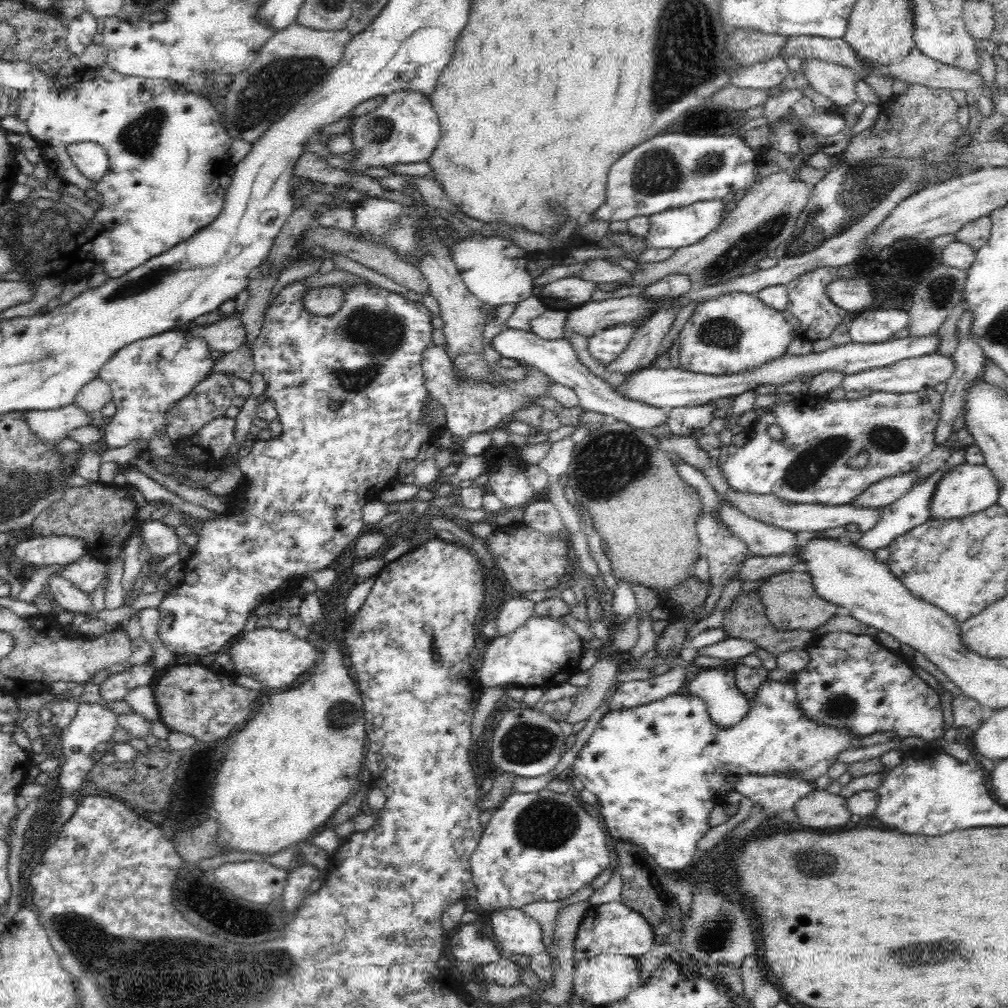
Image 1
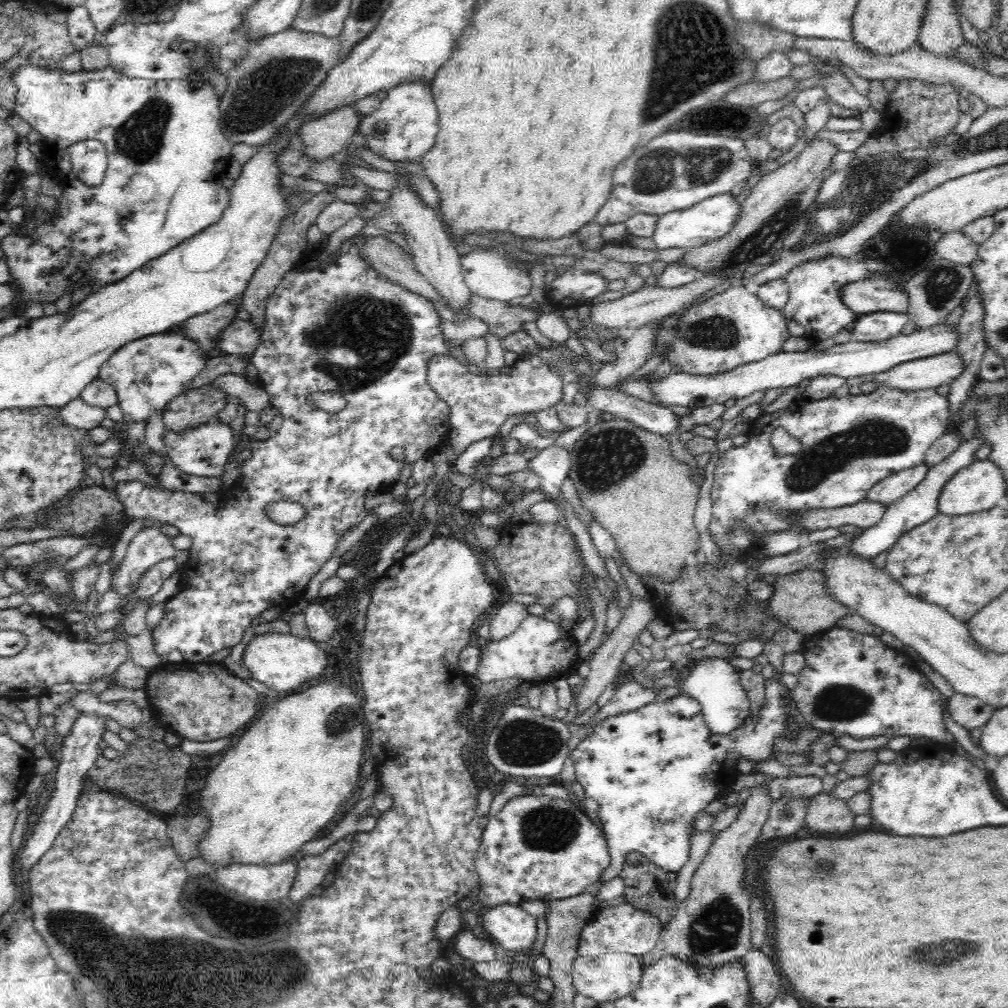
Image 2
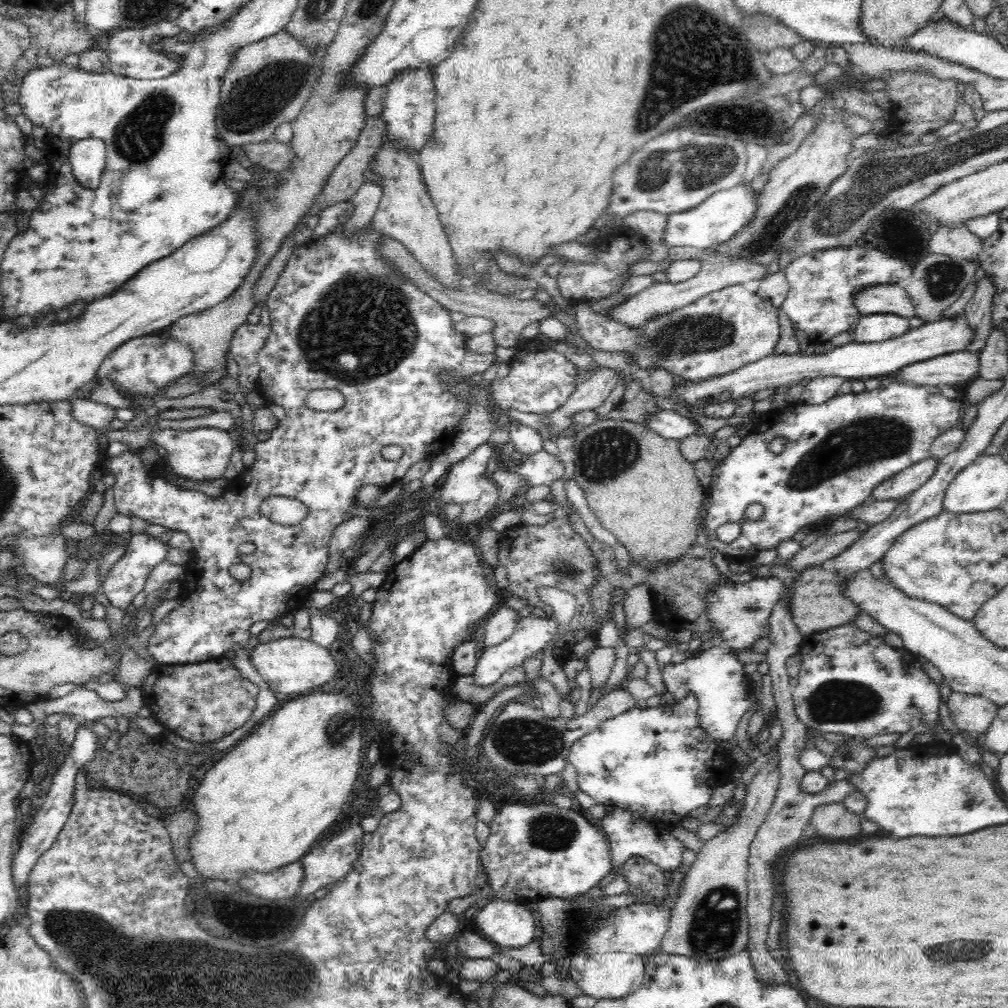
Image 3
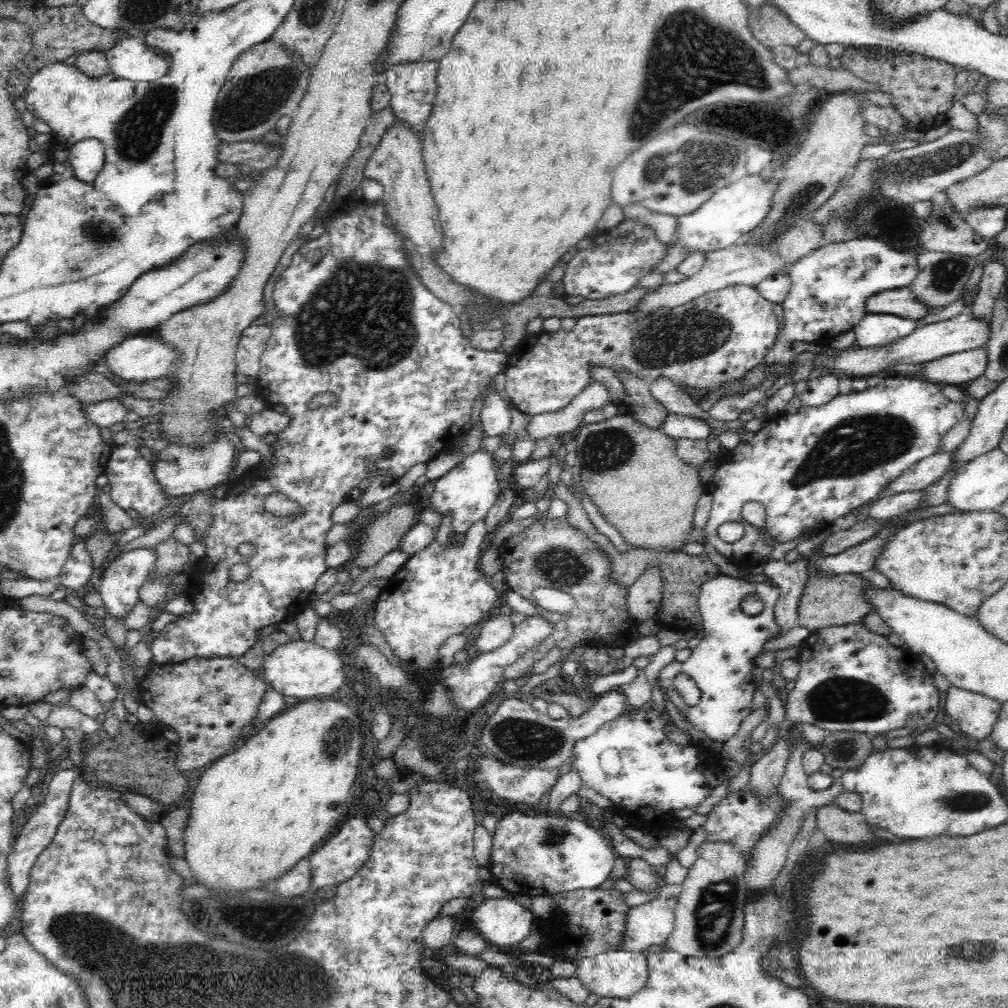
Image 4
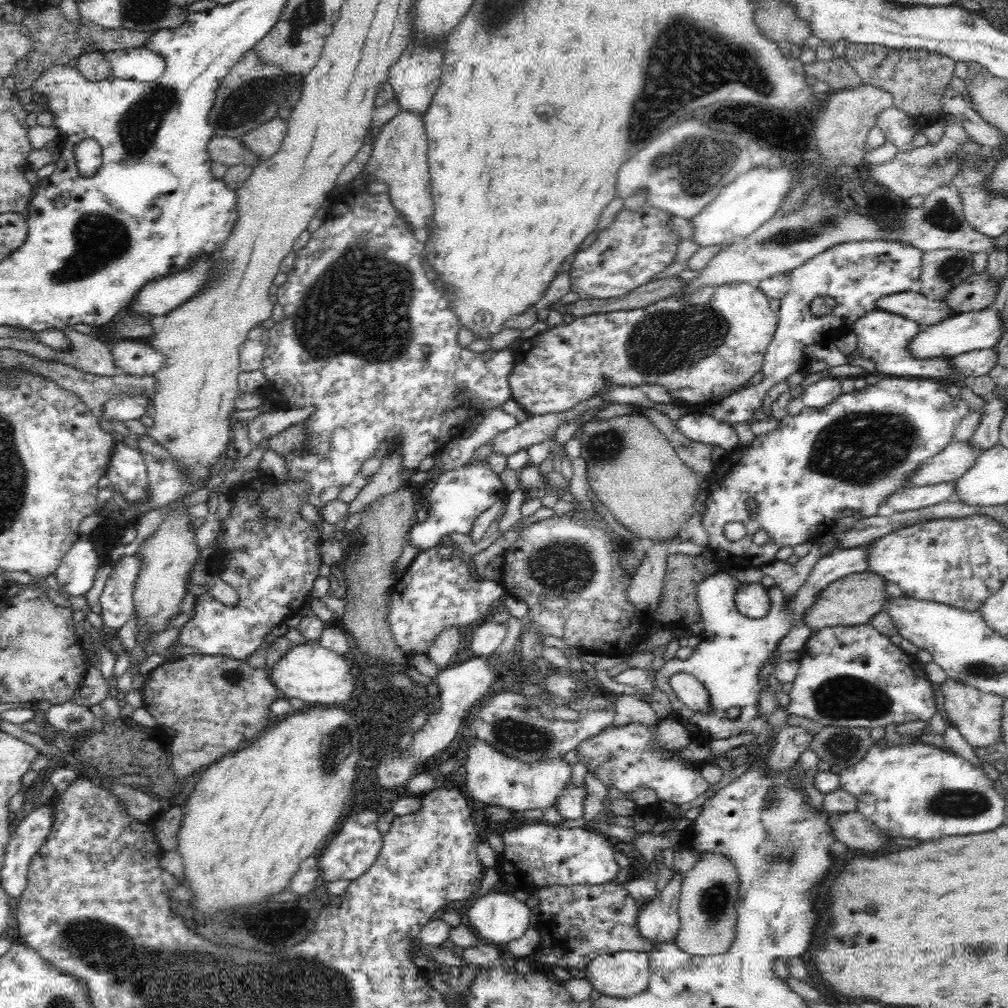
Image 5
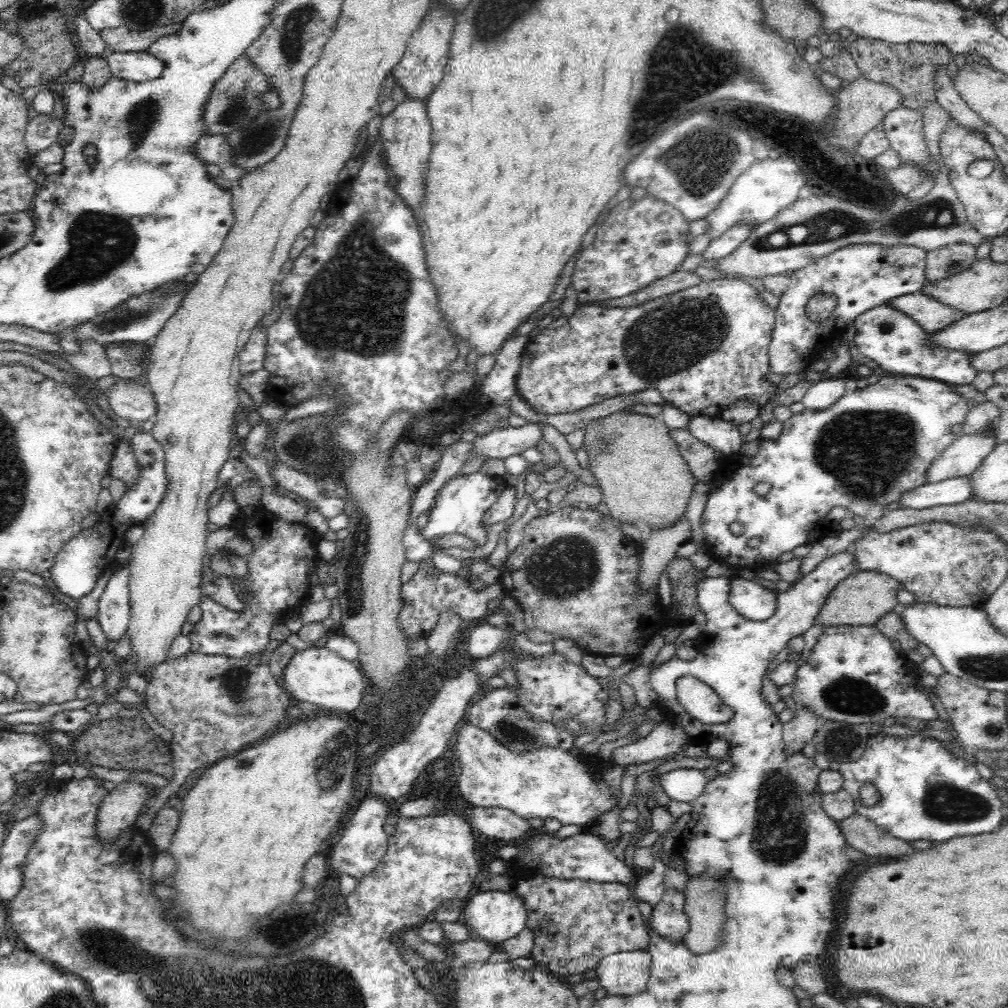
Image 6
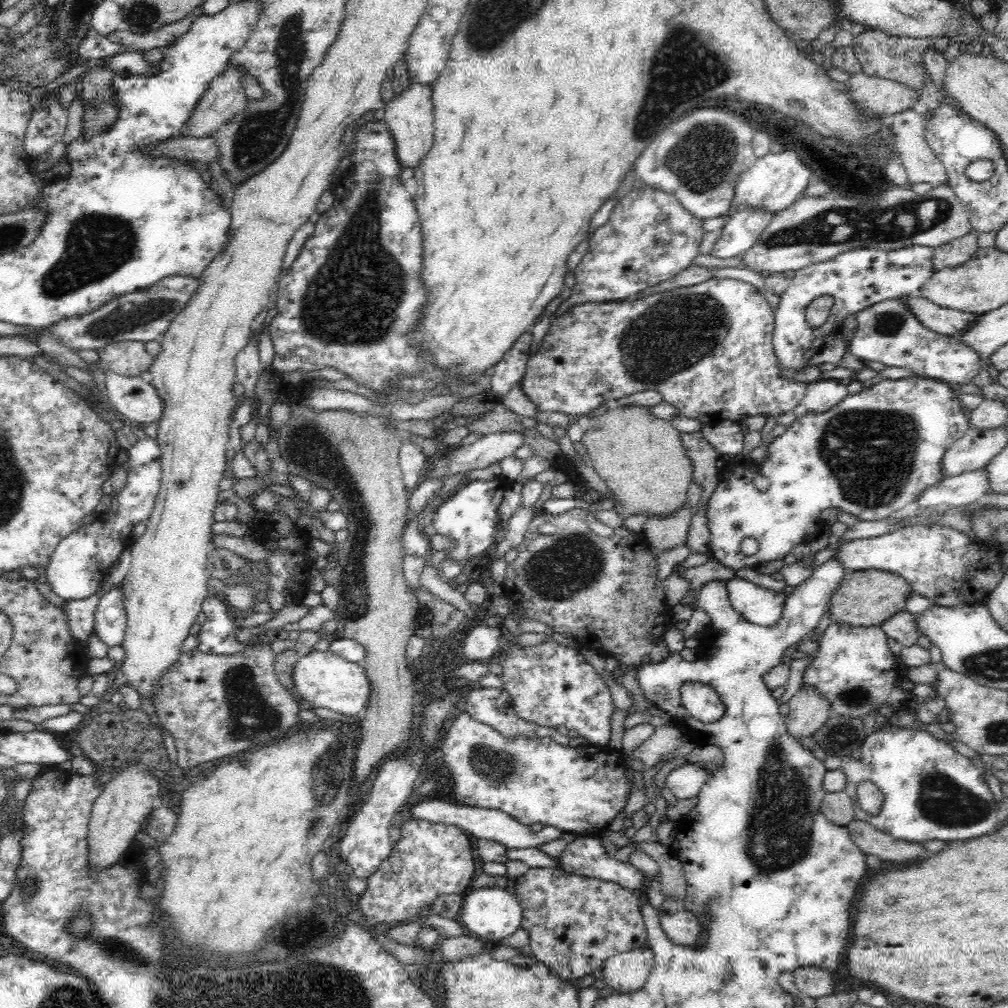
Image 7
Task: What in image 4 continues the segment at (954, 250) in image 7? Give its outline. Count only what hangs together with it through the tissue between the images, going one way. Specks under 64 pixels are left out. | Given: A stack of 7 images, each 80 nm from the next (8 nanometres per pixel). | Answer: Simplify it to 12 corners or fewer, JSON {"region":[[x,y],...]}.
{"region":[[926,250],[908,284],[930,313],[960,298],[975,257]]}

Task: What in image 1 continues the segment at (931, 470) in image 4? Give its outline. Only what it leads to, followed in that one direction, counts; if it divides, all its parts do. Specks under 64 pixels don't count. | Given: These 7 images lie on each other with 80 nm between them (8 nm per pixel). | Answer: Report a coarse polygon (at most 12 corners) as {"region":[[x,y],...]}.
{"region":[[914,472],[883,478],[848,506],[884,508],[913,487]]}

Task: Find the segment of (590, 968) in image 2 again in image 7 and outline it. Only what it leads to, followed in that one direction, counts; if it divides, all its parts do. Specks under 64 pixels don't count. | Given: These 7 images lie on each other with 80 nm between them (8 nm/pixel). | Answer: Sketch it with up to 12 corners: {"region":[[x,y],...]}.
{"region":[[648,946],[613,954],[602,979],[628,995],[644,988],[653,960]]}

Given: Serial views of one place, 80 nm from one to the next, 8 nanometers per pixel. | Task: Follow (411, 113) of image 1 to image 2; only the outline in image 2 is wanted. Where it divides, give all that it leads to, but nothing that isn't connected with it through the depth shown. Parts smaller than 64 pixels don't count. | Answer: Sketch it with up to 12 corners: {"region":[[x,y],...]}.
{"region":[[428,83],[387,90],[356,141],[392,162],[421,161],[439,116]]}

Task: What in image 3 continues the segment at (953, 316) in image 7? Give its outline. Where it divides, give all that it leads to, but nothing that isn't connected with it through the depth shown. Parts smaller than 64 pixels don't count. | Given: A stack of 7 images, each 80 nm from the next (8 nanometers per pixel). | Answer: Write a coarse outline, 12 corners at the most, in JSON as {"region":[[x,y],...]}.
{"region":[[903,283],[864,286],[852,294],[861,315],[907,319],[914,307]]}

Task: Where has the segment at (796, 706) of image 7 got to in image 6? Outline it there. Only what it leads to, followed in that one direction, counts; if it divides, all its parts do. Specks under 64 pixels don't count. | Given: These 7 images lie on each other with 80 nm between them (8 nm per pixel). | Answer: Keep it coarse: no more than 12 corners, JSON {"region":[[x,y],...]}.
{"region":[[787,704],[796,716],[783,724],[784,753],[813,742],[820,720],[806,707]]}

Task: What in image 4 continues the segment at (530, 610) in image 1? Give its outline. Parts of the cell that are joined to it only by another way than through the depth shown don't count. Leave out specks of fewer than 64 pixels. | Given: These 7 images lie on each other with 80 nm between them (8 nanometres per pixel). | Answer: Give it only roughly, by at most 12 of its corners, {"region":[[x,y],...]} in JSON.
{"region":[[500,613],[487,618],[476,640],[490,652],[512,637],[514,624]]}

